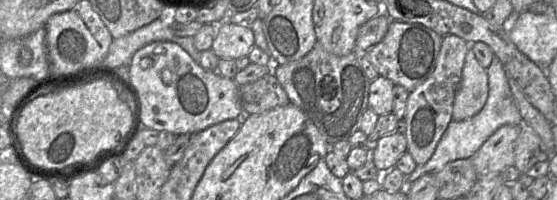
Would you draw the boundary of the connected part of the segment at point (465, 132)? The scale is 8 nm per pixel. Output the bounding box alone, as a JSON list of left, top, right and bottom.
[406,56,523,183]

